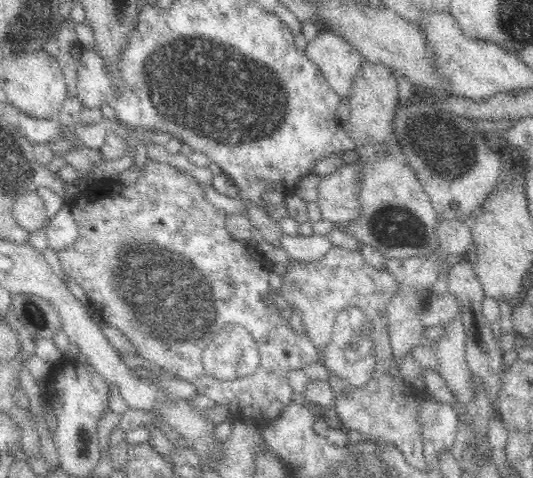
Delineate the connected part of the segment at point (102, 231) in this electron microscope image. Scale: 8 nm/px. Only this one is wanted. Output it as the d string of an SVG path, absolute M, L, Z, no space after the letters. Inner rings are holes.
M148 159L147 163L144 164L144 172L142 177L138 179L138 183L135 187L128 187L128 185L104 185L104 189L83 189L78 197L76 197L71 203L71 213L76 221L78 227L78 237L72 245L68 245L65 248L59 249L57 255L61 263L61 268L64 273L72 277L76 283L86 292L90 306L94 307L96 311L100 311L102 315L102 323L104 325L110 325L116 327L126 335L126 347L131 348L137 352L139 357L143 357L146 361L150 361L154 367L162 369L162 371L170 371L174 373L176 377L182 381L188 381L196 387L200 394L209 397L212 401L215 401L218 405L226 405L227 409L232 411L232 407L240 407L238 413L246 415L246 417L260 417L264 421L273 421L279 415L280 412L287 406L290 405L290 398L295 393L292 390L290 384L290 373L292 371L298 371L298 369L304 369L308 365L322 365L326 367L330 374L335 374L338 378L344 375L346 379L346 373L348 373L349 360L344 357L344 351L347 347L352 346L354 341L358 337L364 337L371 339L372 333L369 329L365 315L362 314L362 310L358 308L350 307L344 309L336 318L335 324L333 325L333 332L329 339L325 349L320 349L318 346L314 346L314 342L304 333L294 333L288 326L288 323L282 323L280 313L276 310L276 305L272 308L266 308L262 304L262 295L269 293L269 283L271 275L271 264L267 262L262 254L255 248L253 244L242 244L236 241L230 240L228 234L226 234L225 227L225 215L226 213L222 210L218 213L212 202L205 199L202 193L202 185L196 181L196 179L187 175L187 173L179 173L174 167L169 164L157 163ZM227 324L240 324L249 330L251 336L255 338L257 345L259 346L260 352L260 367L256 370L256 373L250 377L244 379L234 379L234 381L218 381L213 377L210 377L203 368L201 357L202 352L206 349L206 346L214 335L218 333L219 329L222 329Z

